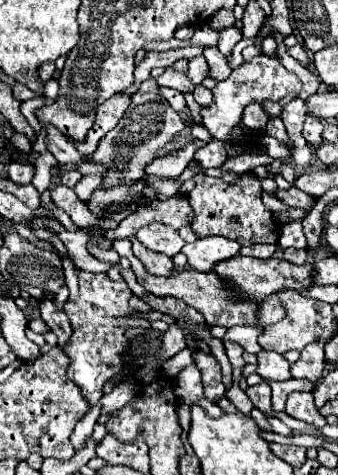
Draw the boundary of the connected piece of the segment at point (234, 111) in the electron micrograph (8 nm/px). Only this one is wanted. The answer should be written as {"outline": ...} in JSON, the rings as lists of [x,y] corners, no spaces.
{"outline":[[[261,53],[253,57],[249,63],[243,63],[237,69],[233,69],[233,73],[225,81],[219,81],[219,85],[213,89],[213,103],[201,107],[203,125],[209,129],[209,133],[215,139],[227,141],[231,137],[233,127],[239,125],[245,105],[253,101],[263,103],[265,99],[279,101],[285,95],[299,95],[299,91],[301,91],[301,81],[297,79],[297,75],[287,71],[279,59],[273,59]]]}

